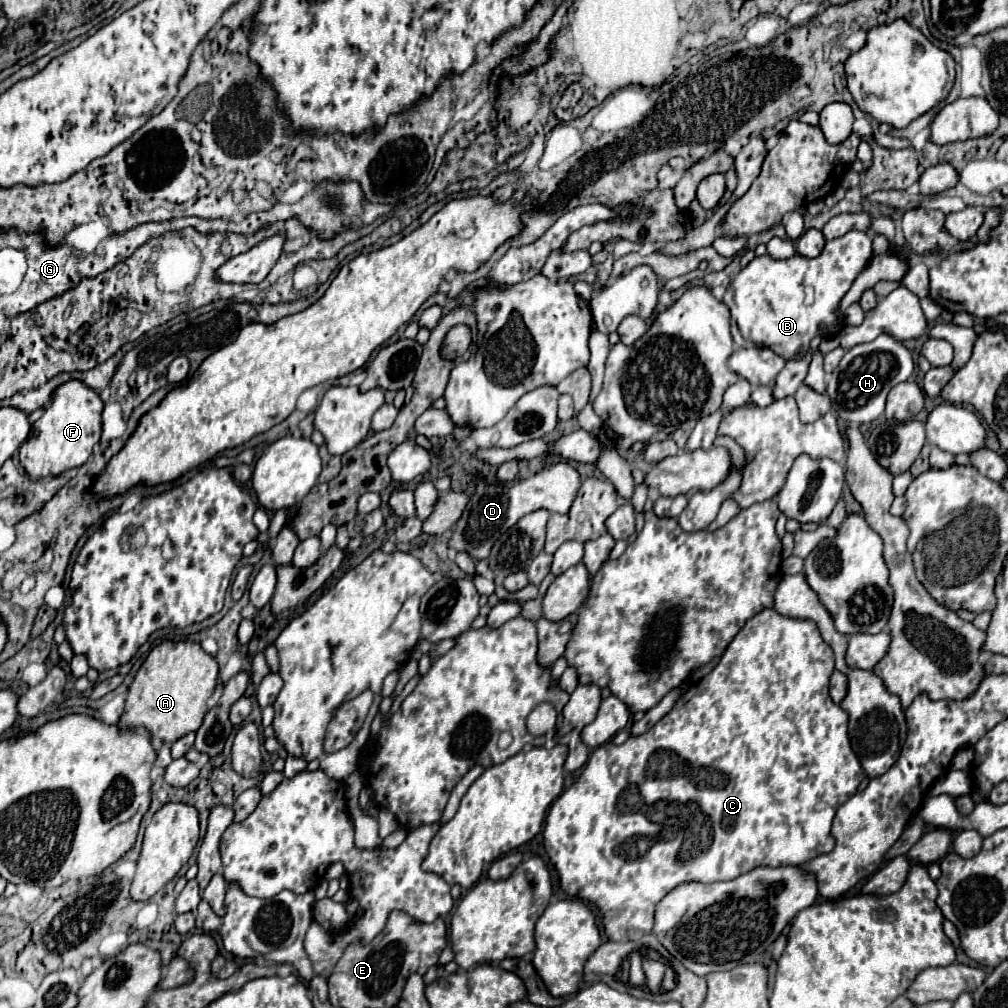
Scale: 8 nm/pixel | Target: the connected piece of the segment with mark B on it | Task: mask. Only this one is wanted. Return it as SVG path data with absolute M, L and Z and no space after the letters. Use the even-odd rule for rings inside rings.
M848 231L844 237L828 241L824 253L814 259L804 255L790 259L772 259L770 255L754 257L726 289L724 303L730 307L744 339L760 347L770 347L784 359L792 359L800 347L808 347L814 335L840 331L842 315L838 313L838 303L868 265L870 257L872 239L864 231ZM808 283L814 291L804 295Z

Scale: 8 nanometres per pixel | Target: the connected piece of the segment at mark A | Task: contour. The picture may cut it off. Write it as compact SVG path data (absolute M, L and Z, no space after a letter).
M162 641L138 669L120 717L120 727L144 727L162 743L174 743L190 731L198 731L208 711L206 701L214 693L218 679L216 659L196 641Z

